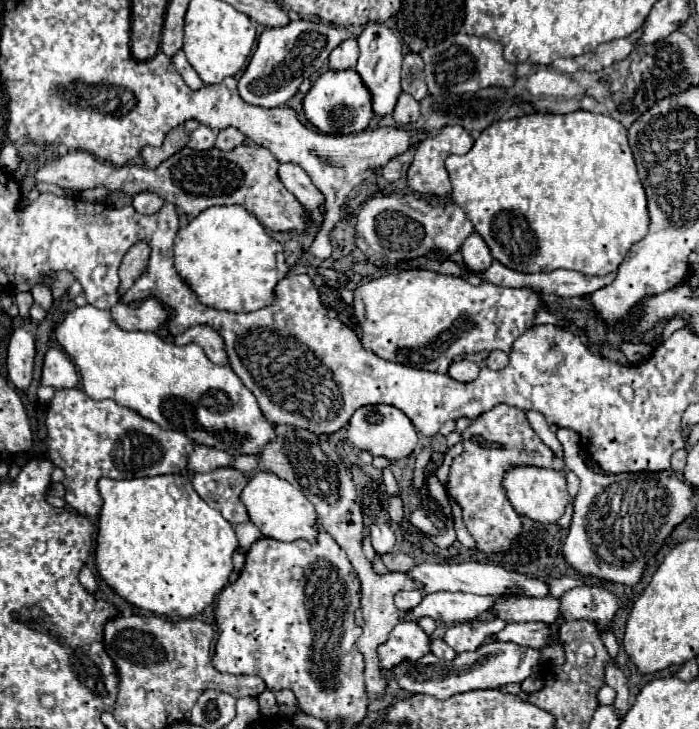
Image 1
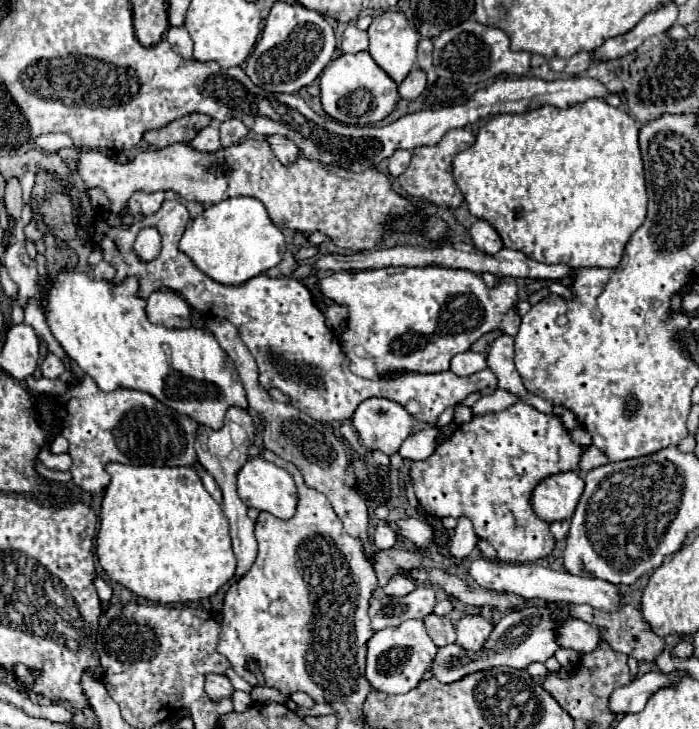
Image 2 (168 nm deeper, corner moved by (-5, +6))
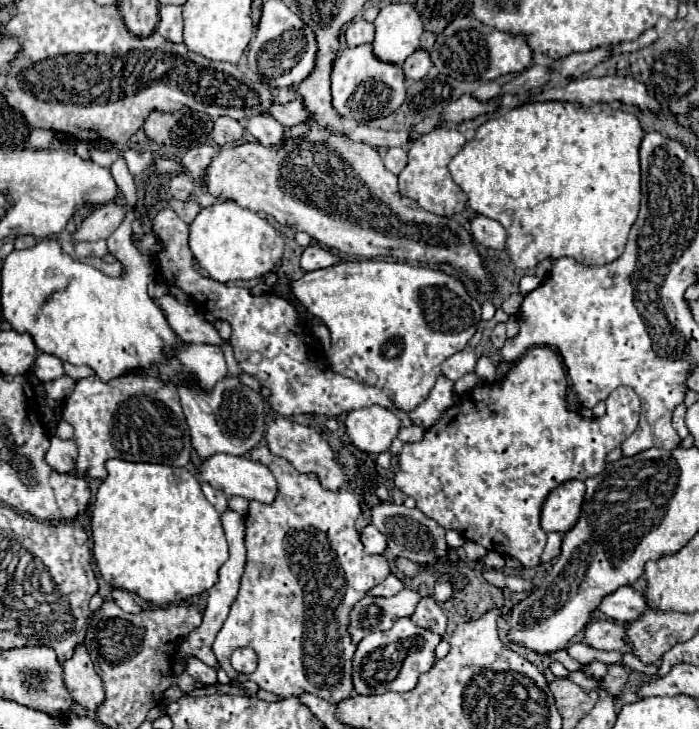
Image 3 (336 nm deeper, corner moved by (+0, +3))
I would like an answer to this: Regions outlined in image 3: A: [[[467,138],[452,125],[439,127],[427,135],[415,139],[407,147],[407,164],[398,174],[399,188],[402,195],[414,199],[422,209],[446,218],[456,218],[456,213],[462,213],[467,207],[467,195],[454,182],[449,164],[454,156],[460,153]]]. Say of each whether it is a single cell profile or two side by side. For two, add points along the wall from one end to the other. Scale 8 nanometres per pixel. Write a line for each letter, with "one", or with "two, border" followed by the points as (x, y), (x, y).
A: one

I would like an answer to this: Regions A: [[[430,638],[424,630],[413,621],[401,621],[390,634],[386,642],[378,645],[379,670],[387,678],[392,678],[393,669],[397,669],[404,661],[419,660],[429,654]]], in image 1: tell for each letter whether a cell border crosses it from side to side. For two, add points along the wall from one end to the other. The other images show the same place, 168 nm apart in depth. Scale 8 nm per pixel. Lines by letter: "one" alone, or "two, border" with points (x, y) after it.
A: one

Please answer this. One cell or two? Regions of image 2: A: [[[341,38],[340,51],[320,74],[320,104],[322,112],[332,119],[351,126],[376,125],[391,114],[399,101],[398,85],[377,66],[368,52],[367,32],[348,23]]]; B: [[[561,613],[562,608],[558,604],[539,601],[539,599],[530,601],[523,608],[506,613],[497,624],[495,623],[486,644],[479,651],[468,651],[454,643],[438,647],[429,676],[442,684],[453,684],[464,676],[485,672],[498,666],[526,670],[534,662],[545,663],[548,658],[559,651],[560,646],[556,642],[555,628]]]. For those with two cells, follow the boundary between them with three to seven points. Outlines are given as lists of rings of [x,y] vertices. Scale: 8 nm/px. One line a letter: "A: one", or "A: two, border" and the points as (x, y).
A: two, border (367, 51), (353, 53), (339, 53)
B: one

